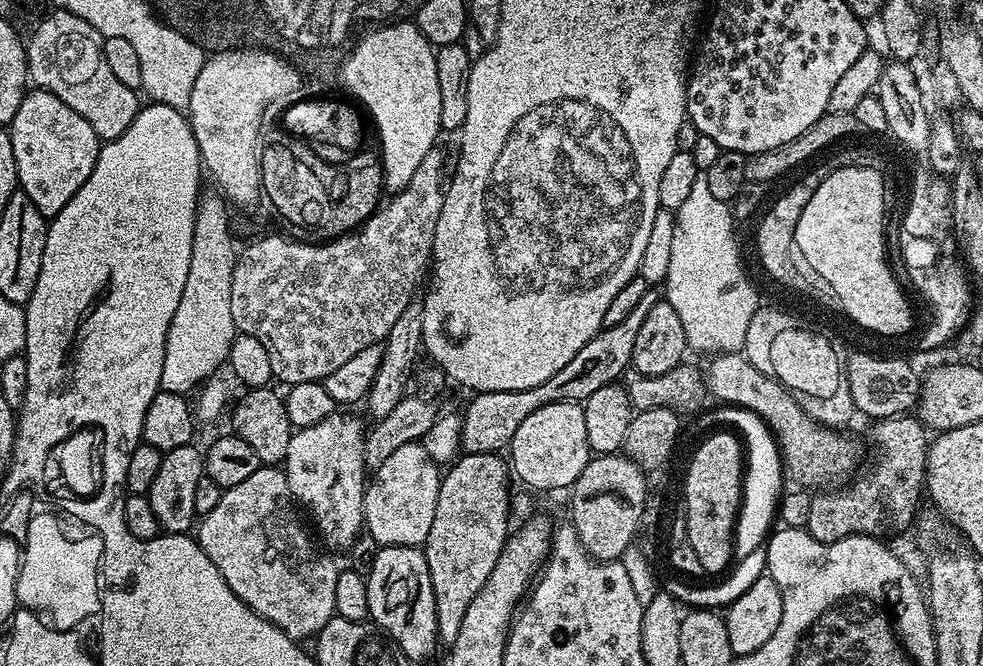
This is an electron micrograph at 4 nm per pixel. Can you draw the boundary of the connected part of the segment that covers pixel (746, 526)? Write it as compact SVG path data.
M755 414L741 416L744 417L740 420L741 433L739 432L739 435L746 445L746 471L744 473L744 494L740 506L740 515L736 518L734 552L737 557L748 556L759 544L761 547L765 543L766 537L773 527L774 517L778 512L778 497L782 492L782 487L780 488L782 453L768 425Z

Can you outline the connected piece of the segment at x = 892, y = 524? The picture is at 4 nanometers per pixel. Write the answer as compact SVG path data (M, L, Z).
M912 414L892 416L888 420L878 420L871 426L873 427L872 440L877 444L876 461L864 473L861 471L851 482L845 483L835 490L817 491L812 496L812 501L810 502L810 522L806 530L818 542L829 544L830 542L838 542L847 536L889 538L888 536L894 535L895 532L906 531L911 526L912 519L914 519L913 524L917 519L916 503L920 500L920 492L922 496L926 488L928 446L930 443L929 433L919 419Z

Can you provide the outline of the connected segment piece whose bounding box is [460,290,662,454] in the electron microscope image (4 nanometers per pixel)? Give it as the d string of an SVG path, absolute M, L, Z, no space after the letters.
M649 290L642 294L642 302L638 302L638 306L634 306L634 310L630 310L630 314L626 314L626 318L618 322L618 326L604 328L597 336L590 338L590 342L586 342L586 346L582 346L582 350L578 350L578 354L574 354L574 358L570 358L570 362L566 362L566 366L562 366L558 374L546 378L542 386L530 386L530 390L513 392L498 390L475 393L471 397L473 400L469 402L468 409L463 409L462 412L464 421L460 435L461 449L465 453L503 453L511 445L514 433L520 429L522 422L526 422L526 418L530 418L530 414L534 414L534 410L567 400L583 402L590 398L590 394L602 390L602 386L617 383L624 373L629 371L634 342L638 339L638 330L642 330L642 322L646 322L648 315L661 303L661 293L659 296L656 292L659 291Z

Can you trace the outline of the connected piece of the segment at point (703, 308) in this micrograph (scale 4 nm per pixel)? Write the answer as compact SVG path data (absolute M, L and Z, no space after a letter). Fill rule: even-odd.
M702 178L696 179L694 190L674 212L666 302L678 310L693 353L740 352L746 342L746 330L750 330L750 318L754 318L758 307L756 288L740 265L740 248L732 224L733 209L714 198Z

